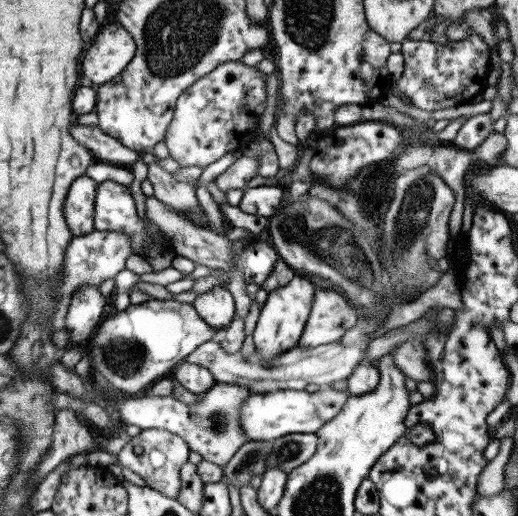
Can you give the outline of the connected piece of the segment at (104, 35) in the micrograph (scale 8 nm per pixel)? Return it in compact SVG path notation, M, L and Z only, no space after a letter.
M119 24L105 26L81 56L79 63L83 77L89 78L93 87L109 82L123 72L135 49L135 42L125 28Z

